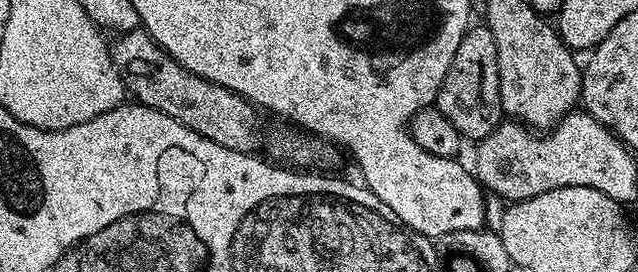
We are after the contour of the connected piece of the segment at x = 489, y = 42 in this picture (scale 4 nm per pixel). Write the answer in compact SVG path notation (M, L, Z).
M484 23L471 24L460 39L460 47L456 47L452 67L448 67L448 75L438 92L436 107L467 142L482 141L502 124L504 114L498 90L496 39L492 39L492 31Z

